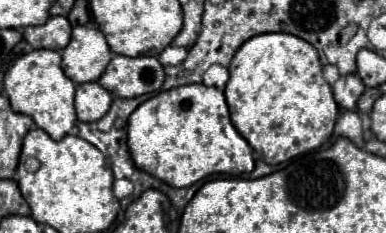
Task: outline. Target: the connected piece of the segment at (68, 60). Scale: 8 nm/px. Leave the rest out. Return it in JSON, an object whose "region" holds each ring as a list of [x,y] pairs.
{"region":[[[74,26],[70,44],[62,50],[62,70],[76,82],[94,82],[110,64],[112,50],[104,34],[92,26]]]}

